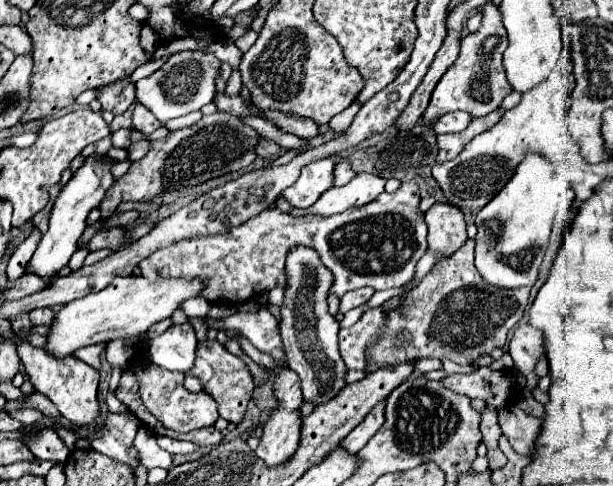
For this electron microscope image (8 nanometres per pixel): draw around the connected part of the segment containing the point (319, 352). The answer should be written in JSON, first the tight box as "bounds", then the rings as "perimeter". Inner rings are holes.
{"bounds":[279,246,347,404],"perimeter":[[[297,246],[289,252],[285,270],[289,286],[285,288],[285,302],[281,306],[279,326],[287,364],[301,378],[303,398],[313,404],[323,404],[345,386],[343,374],[347,372],[337,348],[339,322],[327,312],[325,300],[333,284],[333,274],[323,266],[317,252],[305,246]]]}

